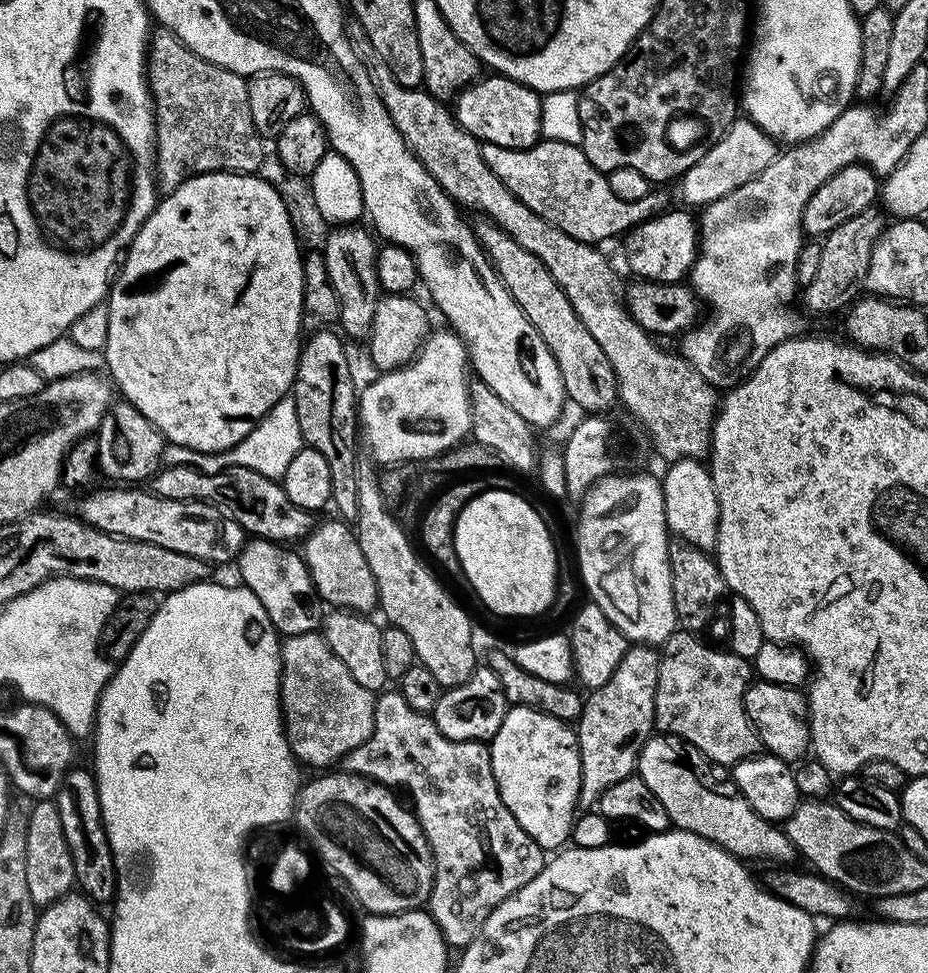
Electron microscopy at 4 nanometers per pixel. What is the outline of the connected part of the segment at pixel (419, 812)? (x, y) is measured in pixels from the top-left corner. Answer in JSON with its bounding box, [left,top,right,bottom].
[342,690,546,949]

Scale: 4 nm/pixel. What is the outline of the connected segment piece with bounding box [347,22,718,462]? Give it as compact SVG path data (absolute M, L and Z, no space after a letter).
M352 22L347 25L347 29L352 47L355 48L356 53L360 55L368 72L372 75L372 81L376 83L376 92L382 98L397 130L402 134L402 138L407 142L412 153L422 162L422 166L426 166L429 174L442 186L444 193L465 209L467 209L466 207L480 207L488 215L485 217L491 223L506 230L506 234L510 234L510 238L514 238L514 242L518 242L518 246L524 246L526 250L530 250L530 254L542 258L542 266L546 266L546 270L550 270L550 274L554 274L554 282L558 282L558 286L562 286L566 298L570 298L570 306L574 306L574 314L578 314L578 318L582 318L582 326L586 326L586 330L590 330L591 336L598 341L598 346L602 346L602 354L606 354L606 358L610 360L610 366L616 375L619 403L621 405L624 403L628 407L627 415L644 429L651 447L653 449L656 447L657 454L664 459L664 462L703 461L709 455L712 446L712 423L716 421L718 411L717 389L713 388L706 378L702 378L702 374L698 374L698 370L691 368L683 356L675 351L672 353L667 352L664 348L659 348L655 344L657 341L645 332L643 326L629 314L627 307L622 303L621 293L620 296L616 293L616 272L608 265L607 258L599 252L601 250L599 247L570 238L570 234L558 230L558 226L546 222L538 214L534 214L534 210L527 208L500 181L498 174L494 174L494 170L490 170L490 166L486 166L480 149L481 141L469 134L465 128L460 127L453 109L449 105L447 108L444 105L447 103L443 99L430 95L426 90L407 88L399 84L390 74L384 59L377 54L374 46L370 46L363 26L358 22Z

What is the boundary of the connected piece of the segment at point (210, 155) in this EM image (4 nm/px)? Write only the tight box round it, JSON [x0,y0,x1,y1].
[146,31,265,192]

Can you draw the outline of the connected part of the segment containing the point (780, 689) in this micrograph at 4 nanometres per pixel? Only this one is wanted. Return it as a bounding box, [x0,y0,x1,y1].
[744,680,811,764]

